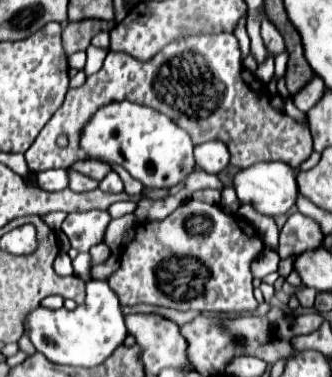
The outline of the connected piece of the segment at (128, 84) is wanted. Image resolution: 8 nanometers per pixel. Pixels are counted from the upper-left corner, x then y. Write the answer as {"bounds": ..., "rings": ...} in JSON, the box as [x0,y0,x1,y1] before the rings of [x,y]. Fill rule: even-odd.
{"bounds":[25,33,313,173],"rings":[[[221,33],[221,35],[195,35],[195,37],[187,37],[187,39],[179,39],[169,43],[165,49],[161,49],[151,61],[143,63],[127,53],[113,53],[109,51],[105,57],[105,63],[101,67],[99,73],[91,75],[85,79],[85,83],[79,89],[71,89],[65,95],[63,105],[55,111],[55,115],[51,117],[51,121],[41,129],[41,135],[35,139],[35,143],[29,147],[29,151],[25,153],[27,165],[31,169],[31,173],[39,173],[45,169],[69,169],[73,163],[83,161],[83,159],[91,159],[81,147],[79,147],[79,137],[83,127],[87,125],[87,121],[91,119],[91,115],[95,115],[95,111],[107,103],[113,101],[131,101],[131,103],[139,103],[139,105],[147,105],[167,117],[171,117],[179,127],[183,127],[195,145],[205,143],[205,141],[213,141],[219,139],[227,145],[229,155],[231,155],[231,165],[245,169],[251,167],[259,161],[283,161],[289,167],[297,169],[313,151],[311,147],[311,133],[307,125],[299,125],[297,121],[293,121],[287,115],[281,115],[277,111],[273,111],[271,107],[271,99],[265,93],[265,89],[261,87],[261,83],[251,77],[253,73],[249,73],[247,69],[243,69],[241,65],[241,51],[239,51],[239,43],[235,39],[235,35],[231,33]],[[199,59],[205,61],[205,65],[199,65]],[[207,69],[211,71],[211,77],[203,77],[203,71],[207,73]],[[65,133],[69,137],[69,145],[67,149],[59,149],[57,147],[57,137]]]}

